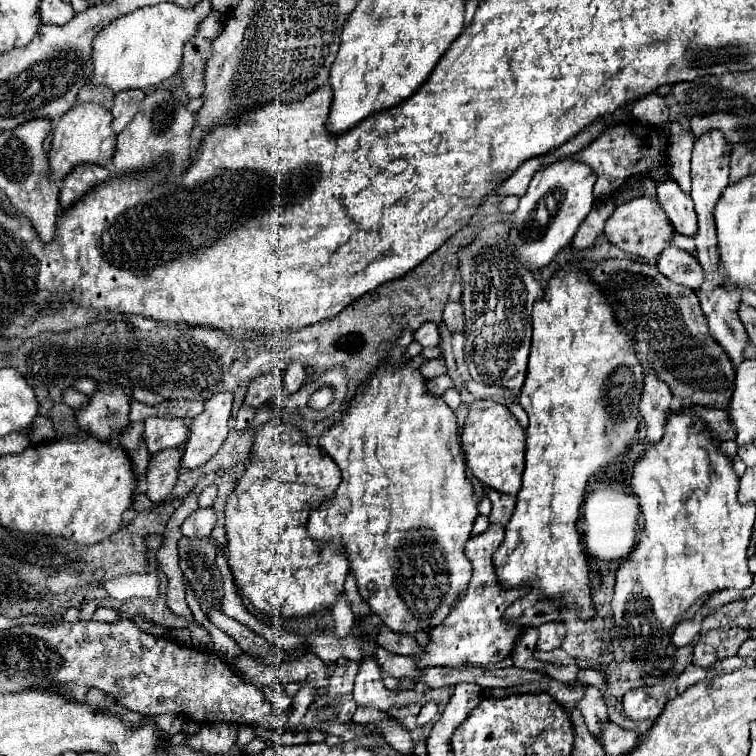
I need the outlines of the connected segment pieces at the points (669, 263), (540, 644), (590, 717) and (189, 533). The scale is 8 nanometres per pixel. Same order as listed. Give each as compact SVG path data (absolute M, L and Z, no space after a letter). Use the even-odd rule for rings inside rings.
M671 246L663 252L661 260L657 262L657 268L671 282L687 286L695 292L703 284L703 268L699 266L699 262L693 256L689 256L687 252L677 250L675 246Z
M547 622L539 628L539 640L537 640L537 650L555 650L563 644L563 638L567 634L565 622Z
M587 686L585 696L579 702L579 710L581 710L581 714L585 718L585 724L587 724L589 732L593 734L593 738L599 740L599 734L603 730L603 722L609 720L603 694L595 686Z
M199 508L183 522L181 532L187 538L207 538L207 536L211 536L215 520L217 520L217 516L215 516L213 508Z

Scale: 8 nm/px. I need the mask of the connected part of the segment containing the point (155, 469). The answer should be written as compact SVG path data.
M173 448L173 450L163 450L151 456L149 466L147 466L147 496L151 502L163 502L179 474L179 464L181 464L183 448Z

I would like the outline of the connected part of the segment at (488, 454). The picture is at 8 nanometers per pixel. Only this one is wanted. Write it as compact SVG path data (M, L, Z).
M477 400L469 406L469 416L461 430L461 448L469 472L483 486L511 496L519 492L525 468L525 430L503 404L495 400Z

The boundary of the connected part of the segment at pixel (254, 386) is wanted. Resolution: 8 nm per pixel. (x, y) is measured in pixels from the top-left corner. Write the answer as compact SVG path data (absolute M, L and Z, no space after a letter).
M271 372L271 374L265 374L261 378L255 378L249 384L245 404L253 406L253 408L259 408L267 400L271 400L273 396L277 396L281 392L283 392L283 374L281 372Z

